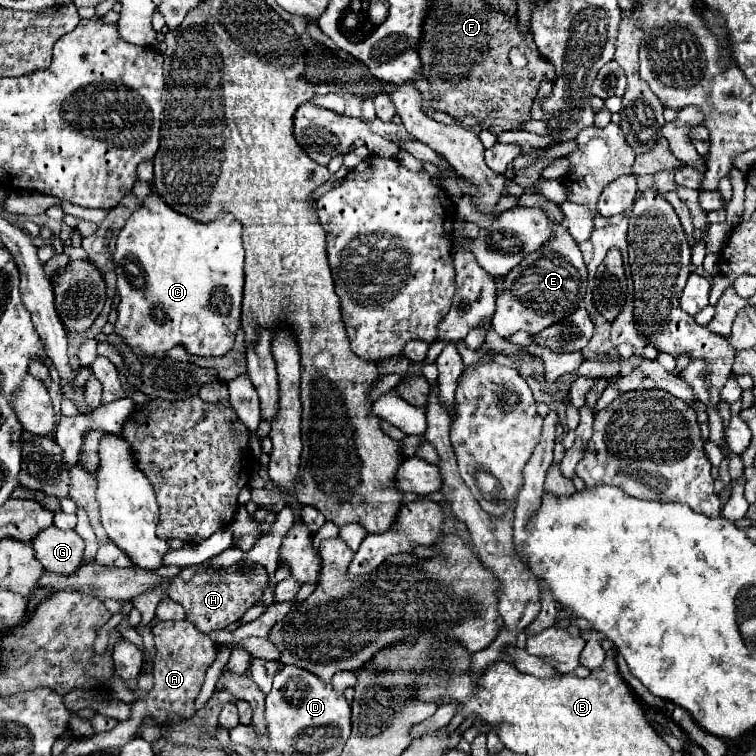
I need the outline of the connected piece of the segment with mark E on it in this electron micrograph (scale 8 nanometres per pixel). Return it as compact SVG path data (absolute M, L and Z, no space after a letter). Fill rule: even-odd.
M558 225L558 233L546 245L542 245L538 253L530 253L530 257L526 257L504 277L504 291L496 301L492 329L500 337L508 339L516 331L536 335L542 329L566 319L572 313L572 307L576 311L584 301L586 277L588 271L574 237L566 227Z

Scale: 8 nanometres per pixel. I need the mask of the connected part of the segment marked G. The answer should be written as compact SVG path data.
M58 527L44 529L30 545L36 553L36 559L50 573L72 575L86 563L84 541L74 529L68 531L62 531Z

